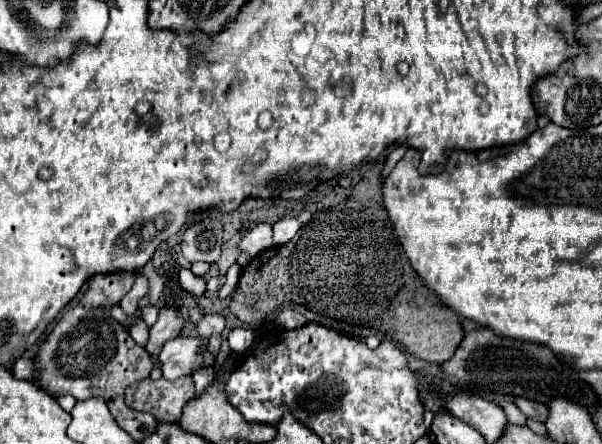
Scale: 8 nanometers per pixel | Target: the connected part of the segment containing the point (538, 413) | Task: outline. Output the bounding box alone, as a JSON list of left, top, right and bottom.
[516,398,548,422]

